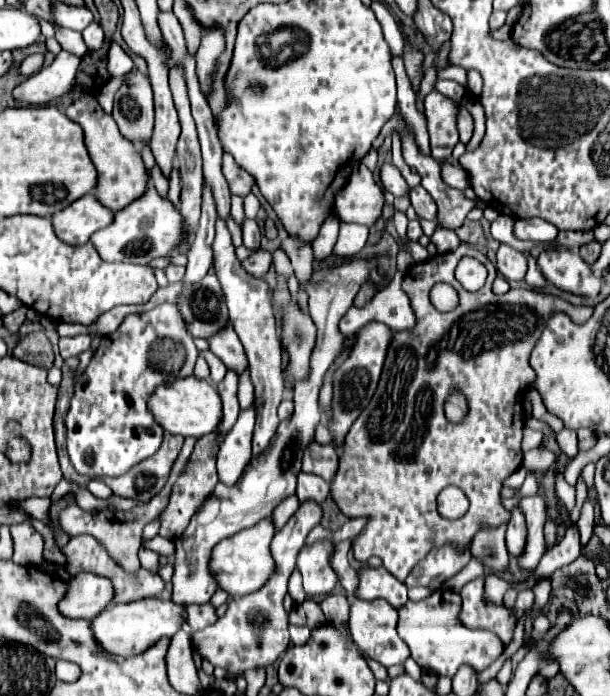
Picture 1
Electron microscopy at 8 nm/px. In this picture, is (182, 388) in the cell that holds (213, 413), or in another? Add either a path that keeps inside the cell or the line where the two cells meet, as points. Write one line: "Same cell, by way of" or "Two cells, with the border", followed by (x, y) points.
Same cell, by way of (193, 402)

